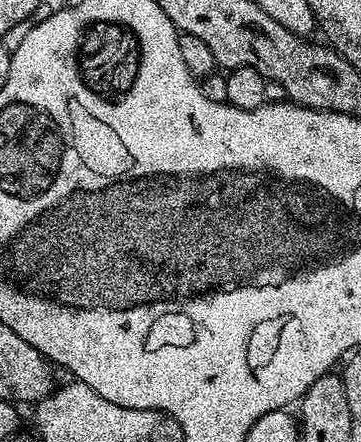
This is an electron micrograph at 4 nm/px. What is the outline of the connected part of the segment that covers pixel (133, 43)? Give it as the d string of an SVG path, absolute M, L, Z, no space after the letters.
M93 18L92 29L113 31L103 35L98 46L89 46L84 37L78 41L73 49L73 74L77 74L81 90L89 90L97 102L105 102L105 110L117 110L117 106L137 90L137 78L141 78L141 70L145 70L145 42L141 42L141 34L135 32L137 26L129 26L129 22Z

